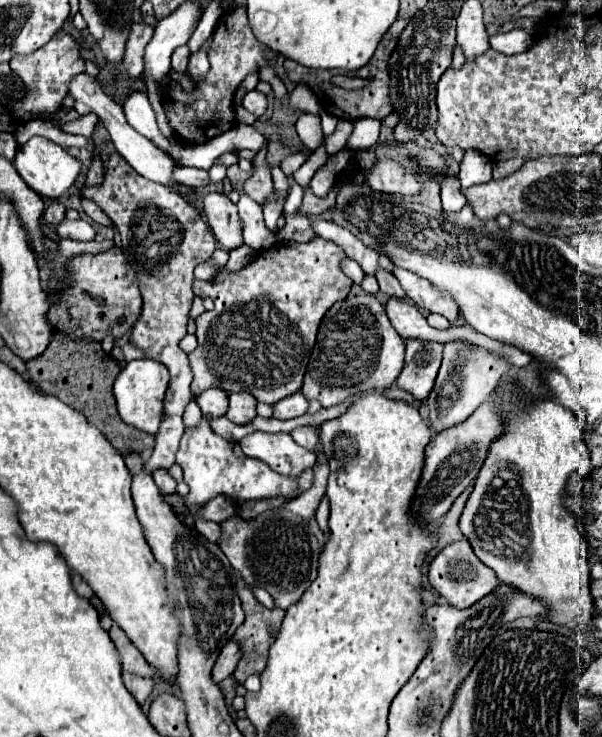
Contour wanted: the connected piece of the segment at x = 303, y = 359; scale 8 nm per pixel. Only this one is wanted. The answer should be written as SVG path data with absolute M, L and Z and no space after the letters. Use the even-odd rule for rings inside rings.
M320 236L304 244L278 242L220 284L196 280L196 296L210 296L214 308L196 318L198 348L188 356L194 374L192 394L222 388L228 394L248 392L258 402L274 404L298 392L320 320L350 292L352 280L340 268L344 256L334 242Z

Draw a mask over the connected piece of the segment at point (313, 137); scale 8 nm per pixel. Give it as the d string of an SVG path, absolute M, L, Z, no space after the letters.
M302 114L296 122L298 138L304 146L314 146L322 142L322 128L320 128L320 116L316 114Z

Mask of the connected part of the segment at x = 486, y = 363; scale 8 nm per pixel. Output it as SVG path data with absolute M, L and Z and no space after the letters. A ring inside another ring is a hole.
M448 342L448 346L444 346L444 358L436 384L428 396L430 430L438 434L446 428L462 424L482 402L488 400L488 394L492 394L492 390L496 388L498 378L508 372L510 364L498 354L464 342Z

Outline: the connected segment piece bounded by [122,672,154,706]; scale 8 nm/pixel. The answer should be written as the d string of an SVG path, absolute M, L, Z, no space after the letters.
M124 672L122 674L122 680L126 684L126 690L136 698L136 702L142 706L146 702L146 698L152 694L152 680L148 678L142 678L142 676L136 676L136 674L128 674Z

